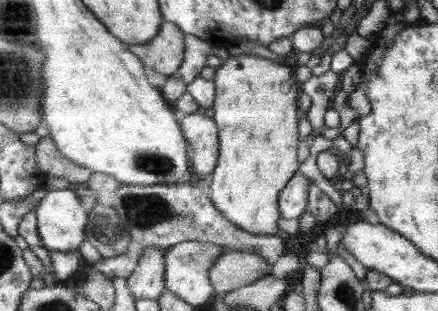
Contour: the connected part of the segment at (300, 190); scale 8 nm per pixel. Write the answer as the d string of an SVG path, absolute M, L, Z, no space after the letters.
M296 171L280 190L278 208L283 218L299 220L306 212L309 182L302 173Z

